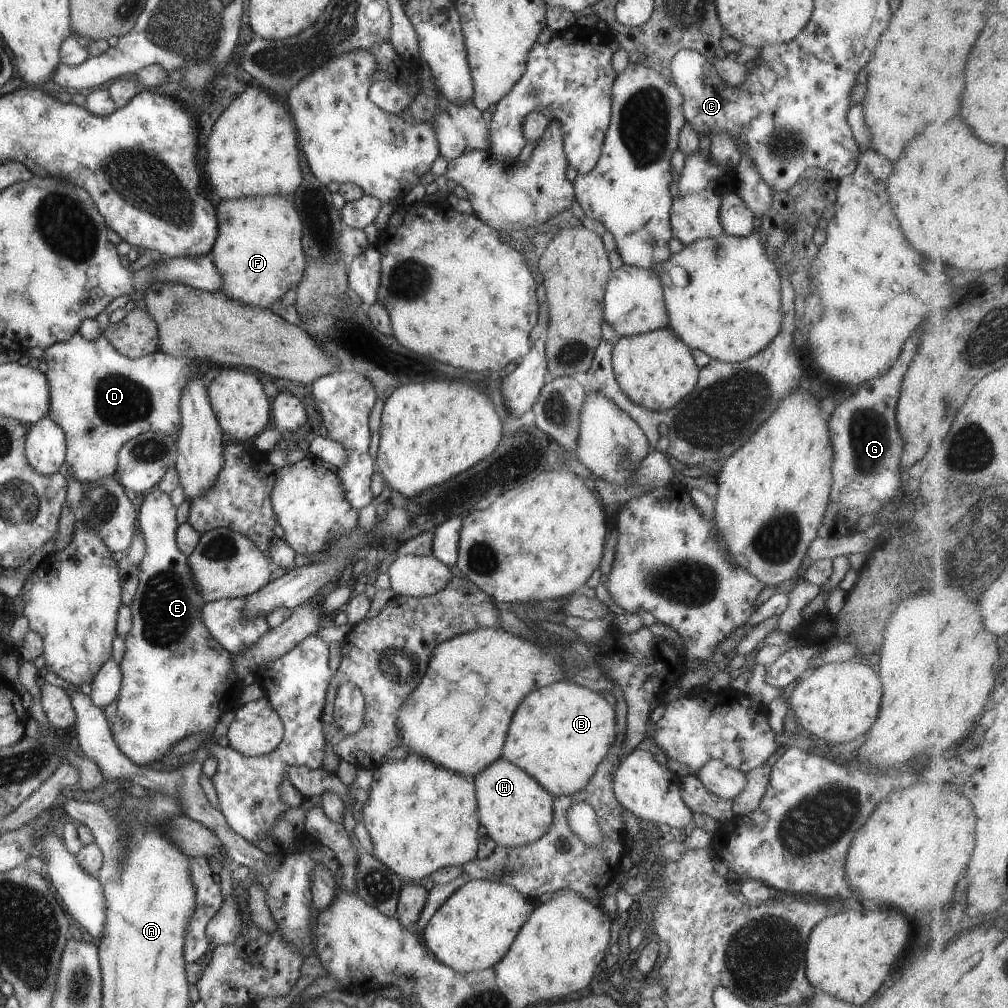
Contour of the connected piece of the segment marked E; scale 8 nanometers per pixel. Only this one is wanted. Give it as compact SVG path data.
M154 487L145 494L136 513L136 525L143 536L145 554L137 568L140 570L136 577L137 588L128 605L131 626L124 637L124 654L119 663L120 690L115 699L102 709L117 748L131 763L139 766L161 759L171 746L193 734L211 737L219 718L239 707L238 700L245 687L235 676L231 666L232 655L211 637L201 622L201 608L205 602L199 596L187 556L177 548L175 512L176 507L171 504L170 497Z

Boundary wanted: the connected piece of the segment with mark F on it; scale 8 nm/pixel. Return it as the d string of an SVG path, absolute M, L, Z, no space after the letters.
M291 197L221 200L215 216L217 237L206 256L219 272L223 296L251 308L270 309L285 292L296 289L306 258L300 244L301 222Z

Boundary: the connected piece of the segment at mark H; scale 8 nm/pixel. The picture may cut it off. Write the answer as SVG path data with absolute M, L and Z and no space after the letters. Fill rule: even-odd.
M499 758L485 766L477 776L474 776L475 800L477 804L477 818L487 836L495 842L496 846L505 848L523 847L535 840L539 840L543 834L547 833L552 820L552 795L541 788L527 772L519 770L511 762Z

